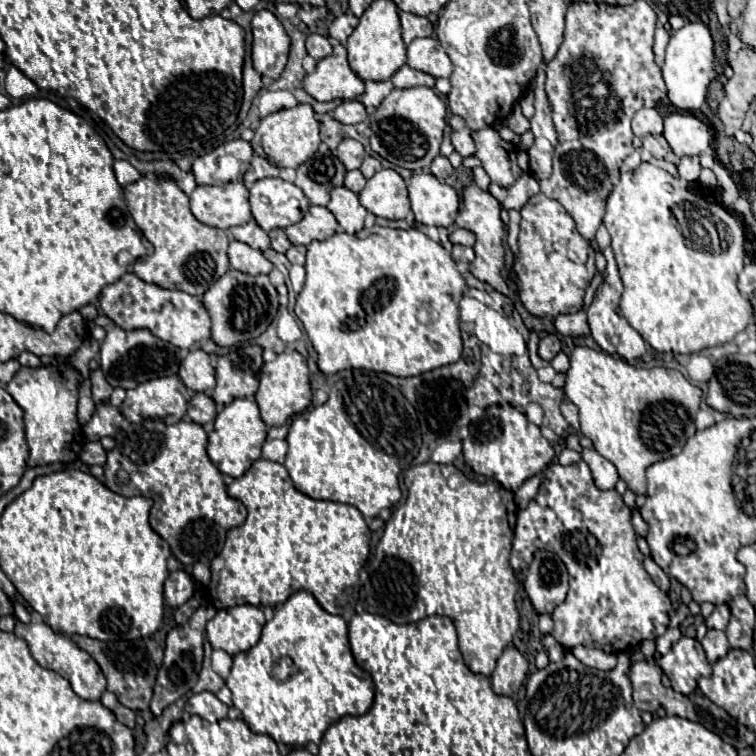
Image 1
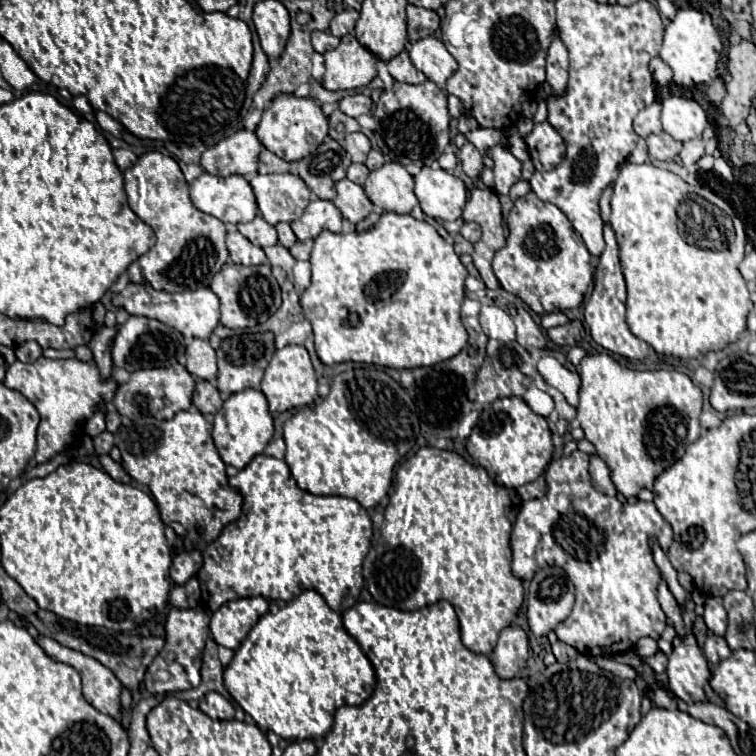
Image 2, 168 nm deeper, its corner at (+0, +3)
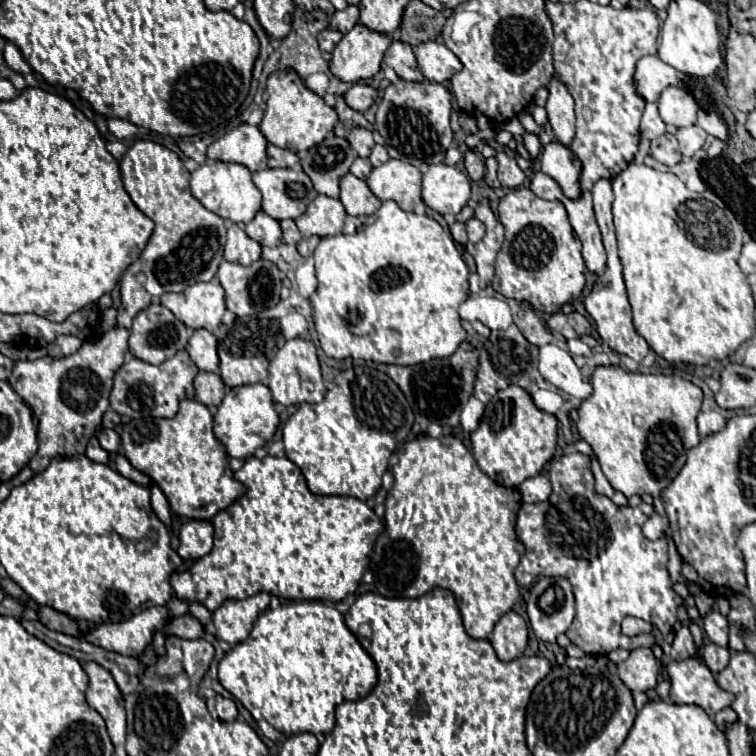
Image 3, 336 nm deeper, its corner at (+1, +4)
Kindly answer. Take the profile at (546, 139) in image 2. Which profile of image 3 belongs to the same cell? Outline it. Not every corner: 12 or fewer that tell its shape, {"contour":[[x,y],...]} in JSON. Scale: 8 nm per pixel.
{"contour":[[558,140],[540,154],[540,170],[578,198],[580,160]]}

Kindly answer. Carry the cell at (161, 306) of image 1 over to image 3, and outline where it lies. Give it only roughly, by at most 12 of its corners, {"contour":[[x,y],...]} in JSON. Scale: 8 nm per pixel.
{"contour":[[198,282],[162,294],[188,328],[214,332],[226,312],[224,288]]}

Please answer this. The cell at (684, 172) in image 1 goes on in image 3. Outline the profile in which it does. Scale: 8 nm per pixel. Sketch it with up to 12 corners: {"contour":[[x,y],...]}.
{"contour":[[700,126],[678,128],[674,136],[684,156],[704,146],[708,134]]}

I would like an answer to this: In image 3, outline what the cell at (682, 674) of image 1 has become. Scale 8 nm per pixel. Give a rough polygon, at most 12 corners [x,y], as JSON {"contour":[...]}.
{"contour":[[694,658],[666,672],[674,704],[696,704],[714,718],[734,700]]}

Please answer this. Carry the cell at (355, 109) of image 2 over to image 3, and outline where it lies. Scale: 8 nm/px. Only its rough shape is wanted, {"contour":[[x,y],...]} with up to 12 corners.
{"contour":[[354,84],[344,100],[352,110],[366,112],[378,92],[368,84]]}

